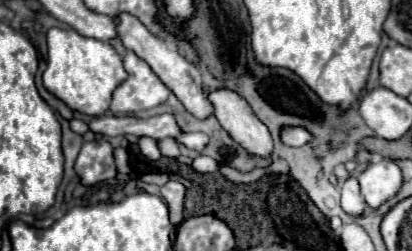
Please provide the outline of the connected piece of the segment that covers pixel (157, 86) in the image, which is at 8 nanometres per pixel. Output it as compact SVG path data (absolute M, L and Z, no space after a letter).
M129 51L123 59L123 67L129 77L113 91L109 111L115 115L129 115L143 109L153 109L167 101L169 89L157 79L151 67Z

